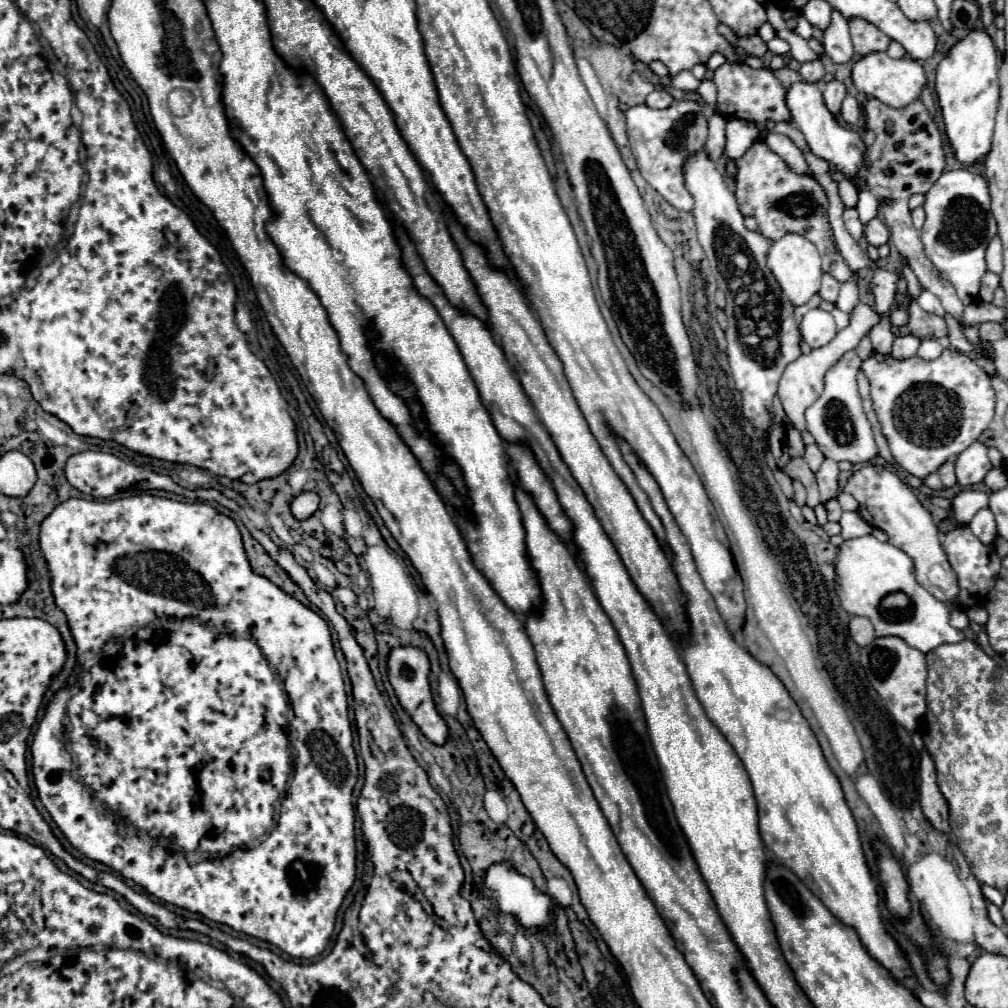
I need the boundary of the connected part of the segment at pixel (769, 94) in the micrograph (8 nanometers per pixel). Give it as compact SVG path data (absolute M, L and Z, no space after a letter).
M725 63L715 69L717 103L779 103L785 105L785 89L771 69L751 69L743 63Z

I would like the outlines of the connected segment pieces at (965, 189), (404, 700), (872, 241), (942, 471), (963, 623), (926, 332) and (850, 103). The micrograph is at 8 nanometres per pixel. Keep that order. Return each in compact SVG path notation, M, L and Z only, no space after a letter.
M967 169L945 171L925 197L925 225L921 229L925 253L937 271L951 281L957 293L961 293L961 303L975 303L979 281L987 271L985 251L997 235L997 221L989 209L987 181Z
M395 647L389 651L387 657L387 675L395 689L395 695L401 703L401 707L411 715L415 725L421 729L421 733L433 741L435 745L443 745L447 739L447 725L443 717L437 713L431 687L429 687L429 659L423 649L417 647Z
M877 217L871 219L871 221L865 225L865 239L867 239L869 245L875 245L875 247L887 243L887 239L889 239L889 229L887 229L887 225L885 225L881 219L877 219Z
M953 459L945 461L945 463L937 469L937 473L939 473L941 481L943 481L943 487L953 487L953 485L957 483L957 479L955 479L955 461L953 461Z
M959 607L951 609L951 625L955 629L965 629L969 625L969 619L967 619L967 615L965 615L963 609L959 609Z
M913 301L911 309L909 309L909 325L907 327L893 327L895 335L915 335L915 337L947 337L949 329L943 317L939 315L929 315L927 311L921 311L921 307Z
M847 95L843 105L841 105L841 119L847 123L847 125L857 125L859 119L861 119L861 105L857 103L855 97Z

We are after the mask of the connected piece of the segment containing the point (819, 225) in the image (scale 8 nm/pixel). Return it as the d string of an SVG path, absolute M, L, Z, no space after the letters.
M753 143L749 151L741 159L737 159L735 199L739 203L745 201L745 207L739 207L739 211L745 217L755 217L759 231L765 237L775 241L785 233L803 235L819 249L825 273L831 273L841 283L855 277L835 247L833 231L827 219L829 203L823 187L809 175L795 175L793 171L789 171L783 159L775 155L765 143Z

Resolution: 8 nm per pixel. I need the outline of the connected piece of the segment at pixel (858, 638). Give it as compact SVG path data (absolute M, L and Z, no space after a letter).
M851 617L851 623L849 623L849 631L853 635L853 641L859 645L859 647L865 647L869 645L873 639L875 639L875 633L873 633L873 625L867 617Z

